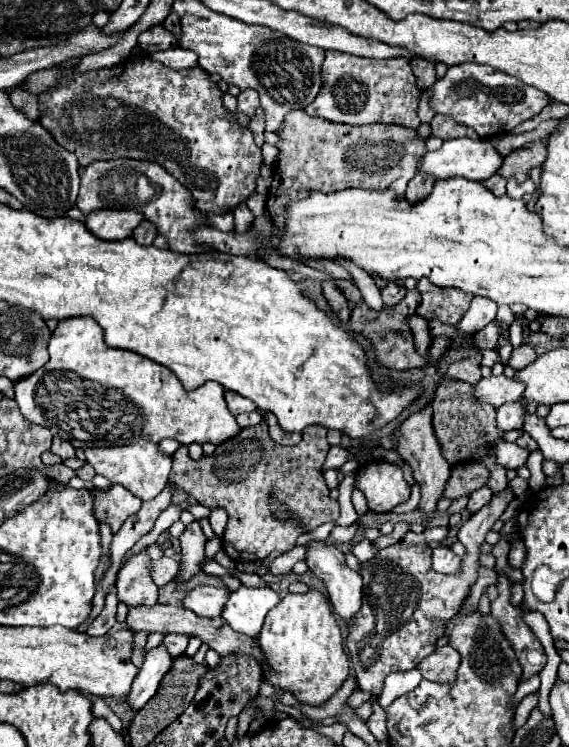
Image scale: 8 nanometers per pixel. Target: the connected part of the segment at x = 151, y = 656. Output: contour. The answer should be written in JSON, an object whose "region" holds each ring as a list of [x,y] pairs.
{"region":[[[156,647],[146,653],[144,665],[140,673],[134,679],[134,685],[130,687],[130,697],[128,697],[128,707],[132,713],[138,713],[156,693],[160,679],[164,673],[172,667],[172,657],[164,647]]]}

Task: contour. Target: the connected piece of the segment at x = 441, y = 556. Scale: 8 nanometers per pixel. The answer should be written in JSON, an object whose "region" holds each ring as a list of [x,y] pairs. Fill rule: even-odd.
{"region":[[[436,547],[432,551],[432,569],[438,573],[458,573],[460,557],[450,547]]]}

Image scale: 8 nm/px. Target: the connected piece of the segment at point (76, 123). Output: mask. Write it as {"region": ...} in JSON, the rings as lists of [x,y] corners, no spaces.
{"region":[[[150,59],[124,61],[112,69],[100,69],[62,81],[54,91],[40,95],[40,111],[42,127],[54,135],[58,145],[74,153],[80,165],[120,157],[164,165],[164,169],[192,193],[200,211],[212,211],[216,215],[234,211],[256,191],[262,151],[256,147],[252,131],[242,127],[236,115],[224,107],[222,91],[210,81],[210,75],[202,67],[176,71]]]}

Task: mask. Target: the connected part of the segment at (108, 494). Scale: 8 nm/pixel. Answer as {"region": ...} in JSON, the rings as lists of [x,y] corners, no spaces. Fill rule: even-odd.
{"region":[[[112,485],[108,491],[94,489],[94,505],[98,521],[106,521],[112,527],[112,533],[116,533],[130,515],[138,513],[142,501],[128,489],[122,489],[122,485]]]}

